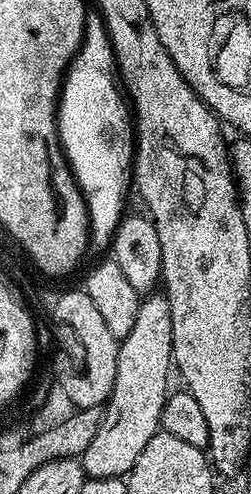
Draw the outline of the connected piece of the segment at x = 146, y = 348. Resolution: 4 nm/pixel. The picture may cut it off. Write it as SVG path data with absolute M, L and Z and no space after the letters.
M166 293L146 295L137 308L137 321L132 331L120 341L117 376L113 392L105 403L103 423L81 459L87 478L123 478L130 474L145 444L160 433L161 412L169 393L167 373L173 370L172 336L171 309Z

